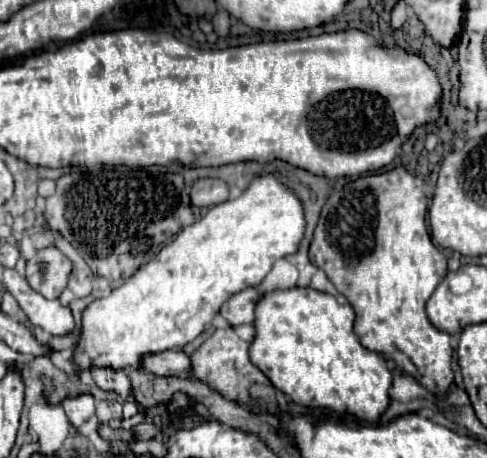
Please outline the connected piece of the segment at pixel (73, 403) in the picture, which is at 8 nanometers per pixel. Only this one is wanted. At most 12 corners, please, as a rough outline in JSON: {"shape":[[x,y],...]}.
{"shape":[[90,394],[66,398],[62,408],[74,428],[94,414]]}

